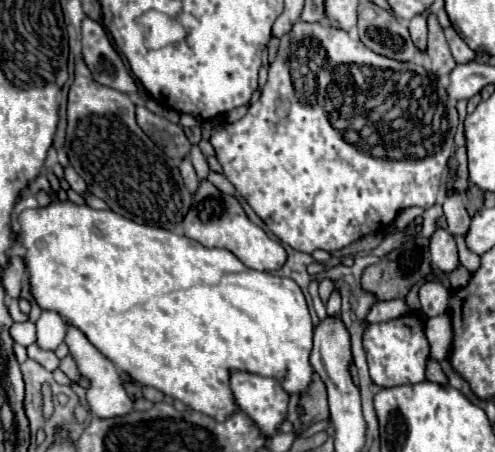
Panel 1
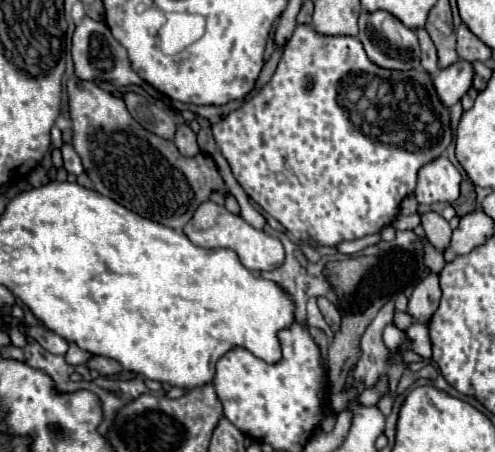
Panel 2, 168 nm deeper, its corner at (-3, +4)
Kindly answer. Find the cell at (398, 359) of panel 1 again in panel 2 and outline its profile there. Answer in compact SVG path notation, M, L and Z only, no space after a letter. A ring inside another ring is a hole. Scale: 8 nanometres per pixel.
M389 324L387 328L385 328L385 332L383 332L383 342L385 342L385 346L395 354L395 350L397 350L397 346L401 344L405 340L405 334L401 332L401 330L397 330L393 324Z

